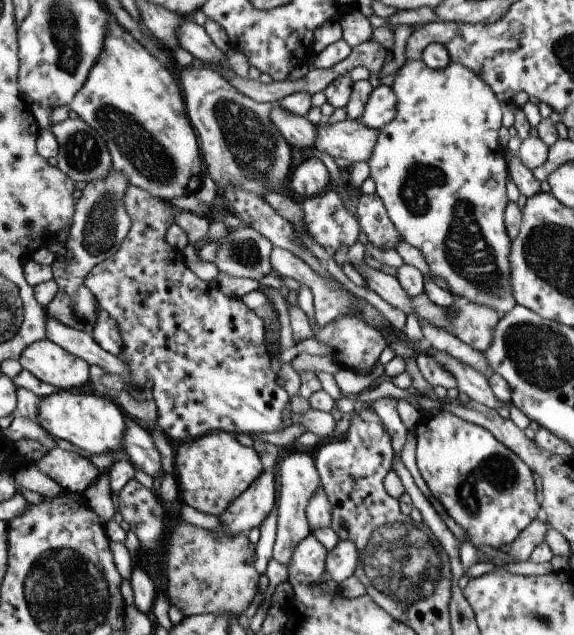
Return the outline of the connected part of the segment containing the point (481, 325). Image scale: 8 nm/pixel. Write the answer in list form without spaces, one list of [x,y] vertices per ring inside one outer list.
[[[454,300],[446,308],[455,316],[451,321],[452,336],[480,352],[491,345],[493,330],[499,321],[496,312],[491,308],[460,300]]]

